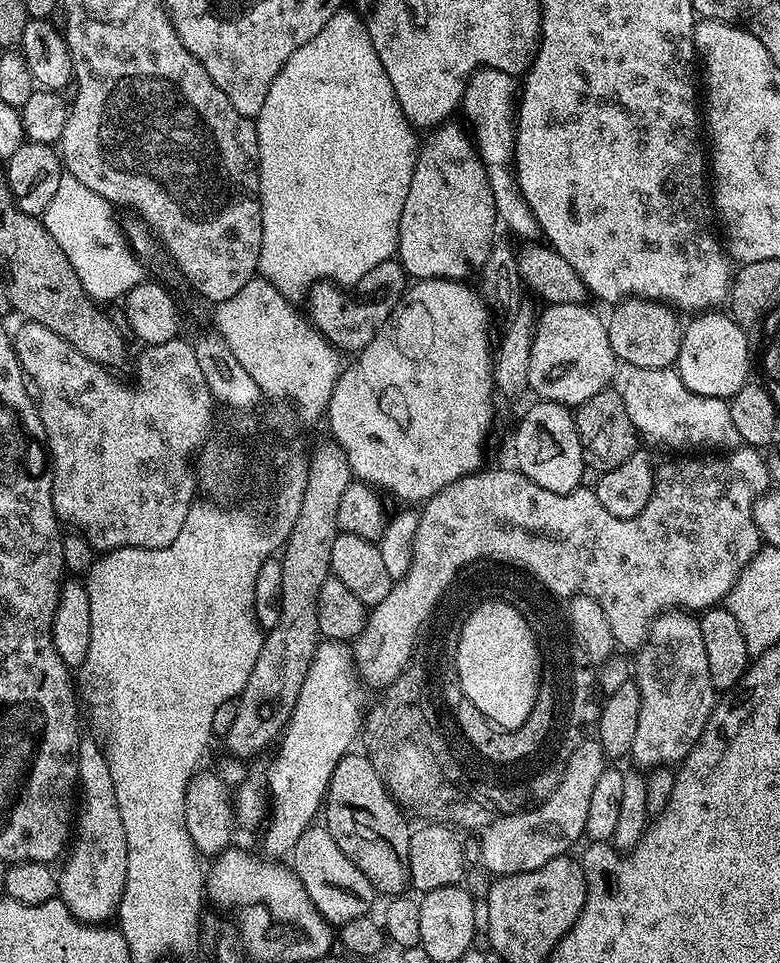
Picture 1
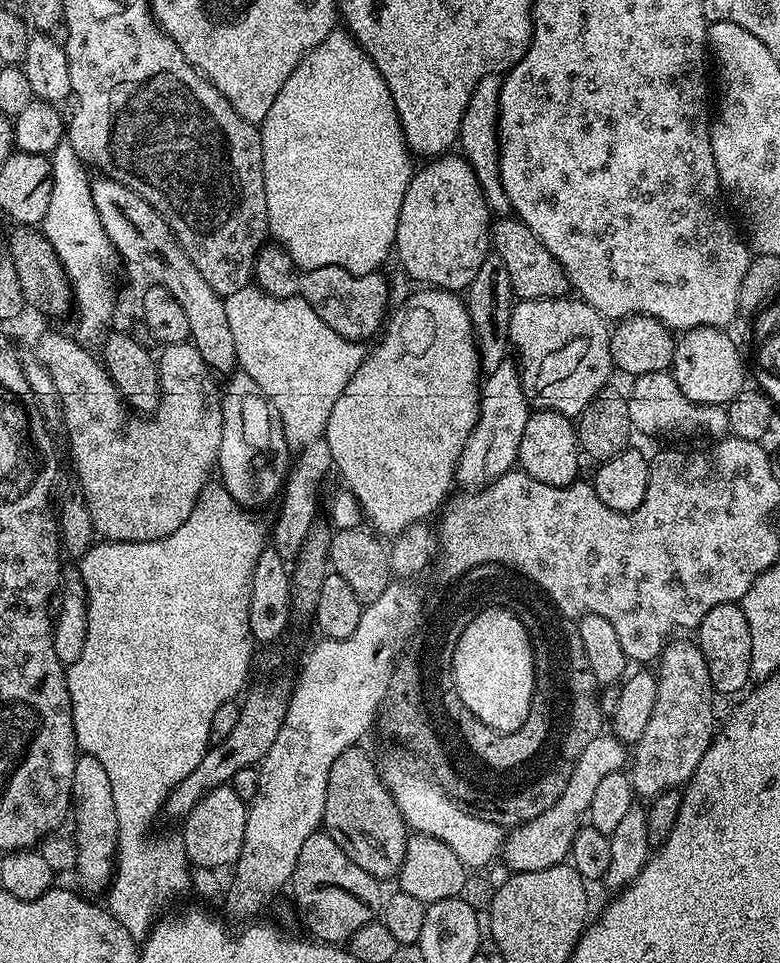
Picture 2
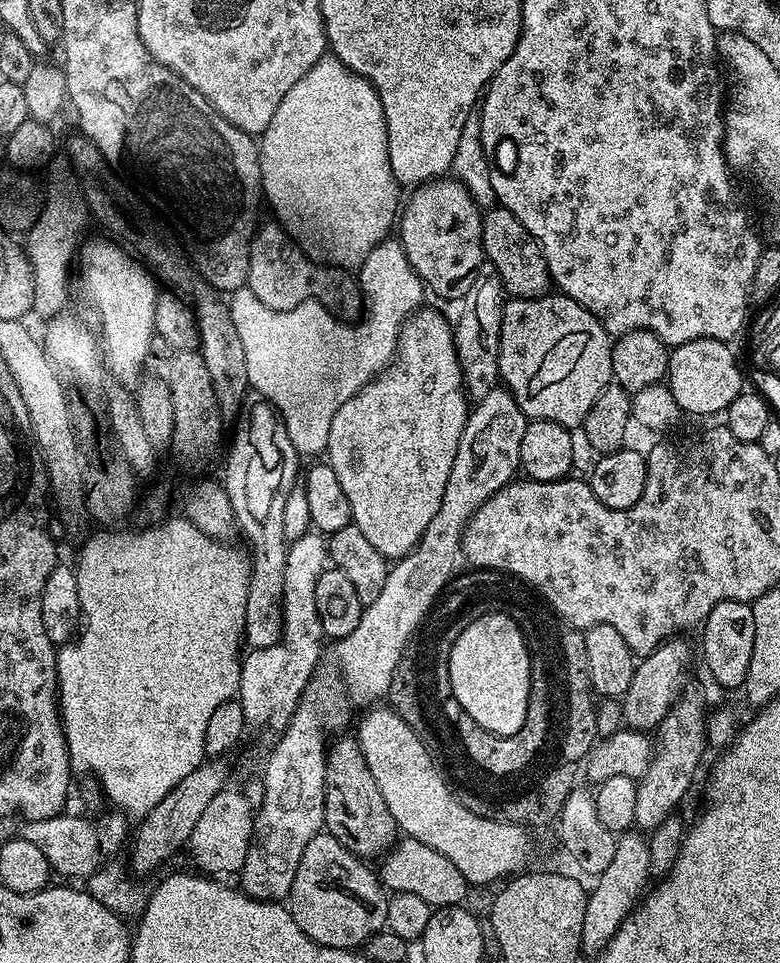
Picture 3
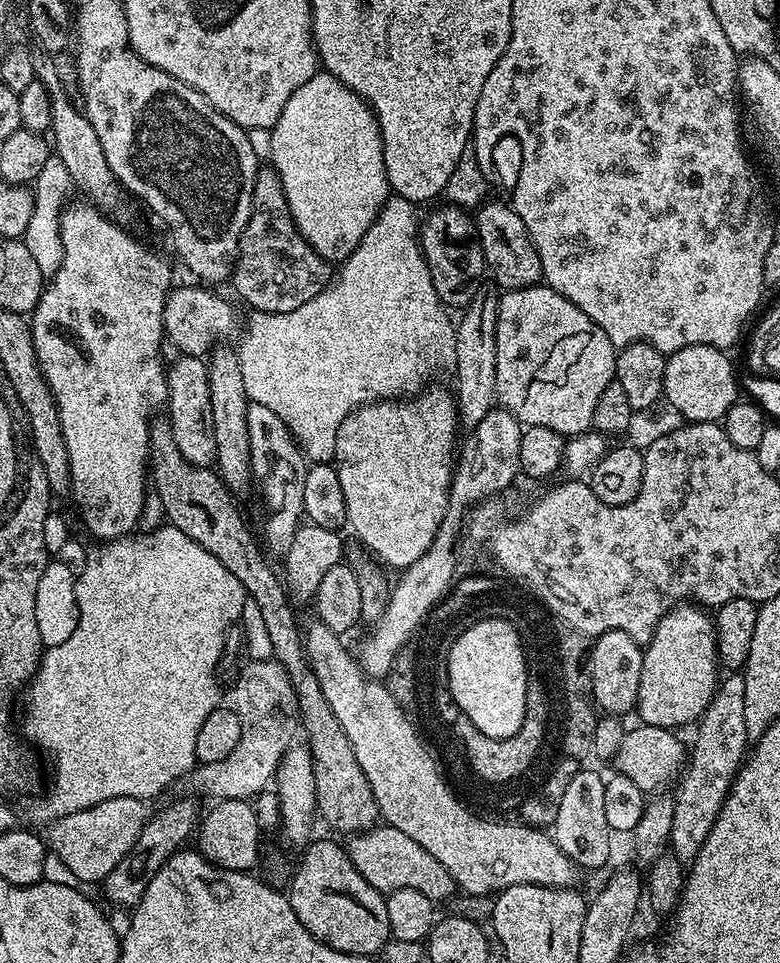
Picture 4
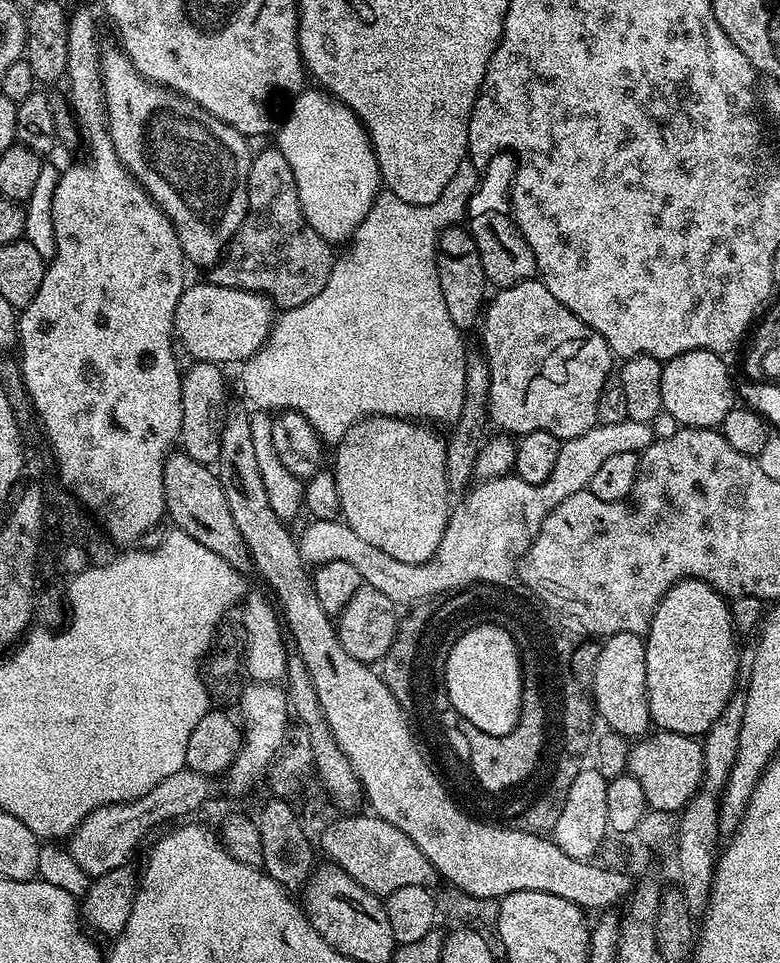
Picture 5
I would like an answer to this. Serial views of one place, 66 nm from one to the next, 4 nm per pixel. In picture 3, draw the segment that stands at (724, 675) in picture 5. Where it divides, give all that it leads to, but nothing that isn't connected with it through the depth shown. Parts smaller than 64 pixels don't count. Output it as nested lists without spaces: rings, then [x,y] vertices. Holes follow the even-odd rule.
[[[669,638],[659,644],[649,656],[643,657],[630,678],[630,686],[622,697],[624,723],[635,732],[651,733],[659,729],[661,722],[668,717],[674,705],[681,699],[684,688],[684,675],[688,672],[688,659],[692,652],[684,638]]]

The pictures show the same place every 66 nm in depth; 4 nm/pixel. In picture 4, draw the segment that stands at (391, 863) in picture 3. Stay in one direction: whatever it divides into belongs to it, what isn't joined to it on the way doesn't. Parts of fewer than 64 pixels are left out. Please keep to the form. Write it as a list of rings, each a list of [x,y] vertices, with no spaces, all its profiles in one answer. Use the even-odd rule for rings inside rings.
[[[382,824],[368,832],[355,833],[349,837],[346,851],[355,868],[375,889],[382,893],[394,890],[419,890],[433,902],[448,899],[457,893],[457,886],[450,872],[428,850],[419,846],[414,838],[407,837],[396,827]]]

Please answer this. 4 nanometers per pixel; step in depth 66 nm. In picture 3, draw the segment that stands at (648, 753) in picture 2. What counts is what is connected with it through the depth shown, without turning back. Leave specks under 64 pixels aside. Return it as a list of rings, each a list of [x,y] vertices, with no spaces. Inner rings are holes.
[[[681,699],[673,707],[658,731],[655,733],[654,755],[652,764],[646,774],[640,777],[636,785],[638,794],[635,807],[635,825],[644,832],[651,832],[667,816],[671,815],[676,806],[683,802],[684,795],[692,788],[692,779],[700,766],[708,743],[705,732],[706,709],[700,700]]]

